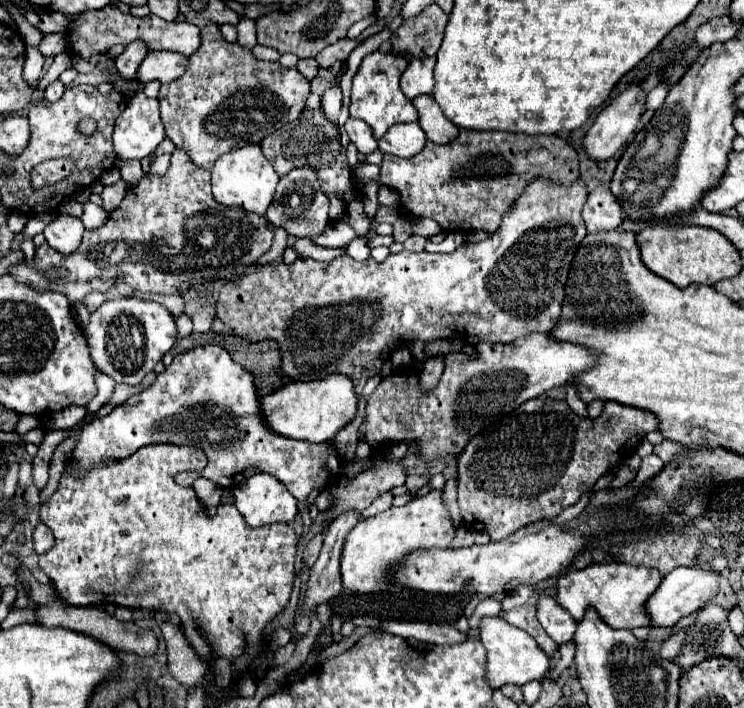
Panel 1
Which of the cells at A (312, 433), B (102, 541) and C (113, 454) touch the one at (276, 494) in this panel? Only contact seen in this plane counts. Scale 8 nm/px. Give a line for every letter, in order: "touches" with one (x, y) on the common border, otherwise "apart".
A: apart
B: touches (256, 527)
C: touches (275, 478)

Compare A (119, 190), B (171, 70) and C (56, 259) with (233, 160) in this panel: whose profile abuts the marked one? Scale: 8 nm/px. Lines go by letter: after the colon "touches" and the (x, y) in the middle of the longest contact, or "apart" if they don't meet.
A: apart
B: apart
C: touches (217, 201)

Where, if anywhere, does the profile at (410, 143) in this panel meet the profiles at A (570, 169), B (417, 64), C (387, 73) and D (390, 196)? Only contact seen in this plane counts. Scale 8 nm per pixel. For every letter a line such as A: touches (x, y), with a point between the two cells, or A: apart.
A: touches (407, 157)
B: apart
C: touches (396, 124)
D: apart

